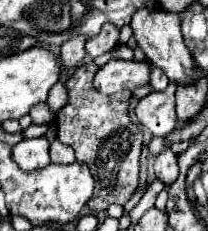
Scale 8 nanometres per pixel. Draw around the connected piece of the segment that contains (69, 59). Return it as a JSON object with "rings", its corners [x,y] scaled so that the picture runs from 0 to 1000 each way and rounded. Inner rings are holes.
{"rings":[[[370,152],[293,195],[293,281],[303,290],[370,290],[399,264],[409,177],[418,177],[409,152]]]}

